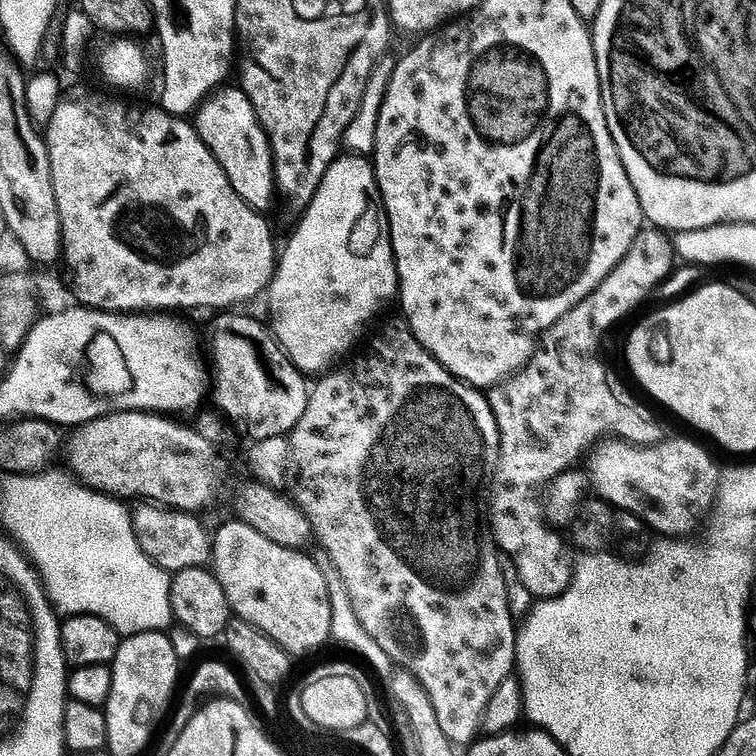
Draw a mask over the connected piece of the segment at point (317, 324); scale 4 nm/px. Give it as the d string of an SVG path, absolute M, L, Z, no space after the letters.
M355 154L341 155L326 171L321 185L318 186L317 193L314 194L313 200L310 202L308 208L302 212L299 219L301 219L300 225L293 230L292 237L289 238L288 245L284 248L284 253L281 256L279 253L278 263L275 265L272 274L272 282L269 284L266 293L266 301L268 300L269 306L272 307L273 325L271 324L271 327L274 329L274 335L280 347L284 349L284 353L286 353L289 360L292 360L298 366L300 372L304 373L305 377L316 378L321 374L327 373L329 370L335 369L353 351L351 348L360 340L360 331L391 300L393 303L397 299L400 290L400 279L396 273L396 259L394 258L394 250L392 249L392 235L390 234L390 226L388 225L388 215L384 209L384 199L380 196L378 178L376 177L376 170L371 159Z

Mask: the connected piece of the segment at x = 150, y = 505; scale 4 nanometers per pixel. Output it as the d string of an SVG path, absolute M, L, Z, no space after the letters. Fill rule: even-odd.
M144 502L134 514L137 536L146 555L163 572L175 574L191 568L203 568L212 559L213 533L208 532L199 515L180 512L155 502Z

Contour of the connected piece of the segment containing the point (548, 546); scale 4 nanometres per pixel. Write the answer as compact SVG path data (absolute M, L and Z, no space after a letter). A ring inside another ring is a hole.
M663 231L640 232L626 258L614 266L611 274L578 305L575 312L560 321L560 337L549 348L547 345L537 352L521 372L487 393L488 404L492 407L491 419L498 422L501 463L505 466L506 476L508 472L510 486L509 508L506 508L507 512L509 510L508 532L501 541L501 549L514 559L522 582L537 601L561 596L572 585L574 575L571 546L546 524L541 500L547 489L555 483L557 477L564 472L573 471L584 455L587 457L597 445L609 438L627 441L629 445L649 450L669 439L670 432L664 429L663 422L628 393L627 386L612 369L612 364L608 361L608 339L619 326L620 319L630 315L635 308L642 307L644 299L671 274L672 263L677 263L677 260L672 241Z

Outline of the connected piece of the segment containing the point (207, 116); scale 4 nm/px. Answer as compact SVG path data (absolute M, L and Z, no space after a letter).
M221 87L212 93L194 113L194 127L202 142L218 158L226 178L234 186L238 195L257 212L267 213L267 208L278 200L276 173L272 167L272 147L268 144L268 135L256 117L250 98L243 87Z

